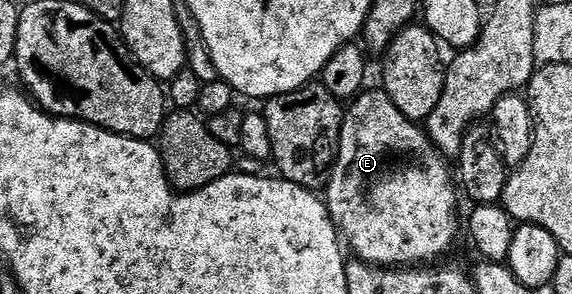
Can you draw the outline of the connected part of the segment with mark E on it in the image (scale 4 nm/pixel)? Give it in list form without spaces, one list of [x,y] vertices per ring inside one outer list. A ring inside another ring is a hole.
[[[383,91],[377,93],[362,92],[348,106],[341,122],[341,136],[335,150],[335,160],[331,166],[331,172],[327,177],[327,188],[323,197],[327,202],[329,216],[333,218],[338,234],[343,238],[344,244],[353,248],[352,256],[359,261],[366,261],[368,265],[380,265],[382,267],[417,267],[422,263],[433,263],[438,260],[440,253],[445,253],[453,245],[457,237],[457,193],[455,181],[449,178],[449,169],[445,166],[446,158],[438,153],[437,148],[430,141],[428,132],[418,122],[408,121],[395,107],[395,103],[389,100],[389,96]]]

